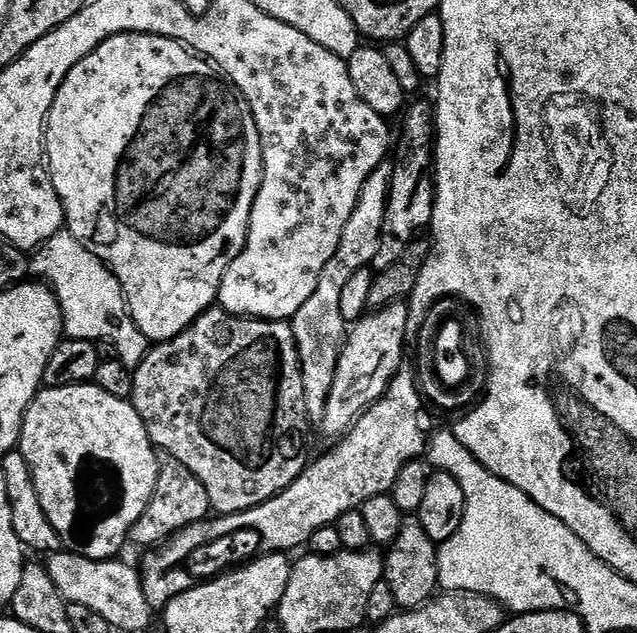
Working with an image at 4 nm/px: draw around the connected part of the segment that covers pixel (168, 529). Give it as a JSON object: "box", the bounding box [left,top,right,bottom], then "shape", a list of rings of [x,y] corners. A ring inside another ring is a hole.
{"box":[129,460,211,548],"shape":[[[172,460],[160,463],[157,472],[155,492],[139,520],[133,526],[129,534],[129,542],[137,546],[149,546],[145,548],[157,548],[169,541],[170,538],[187,529],[191,524],[206,521],[211,511],[207,500],[207,488],[195,480],[195,476],[183,464]]]}

